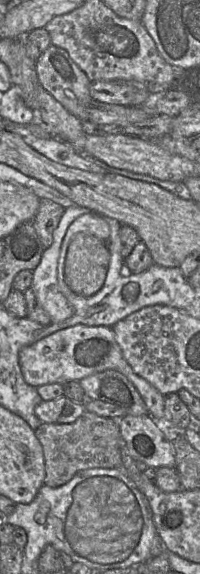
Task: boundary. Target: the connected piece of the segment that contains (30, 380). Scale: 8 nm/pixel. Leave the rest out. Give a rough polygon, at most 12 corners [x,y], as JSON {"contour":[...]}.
{"contour":[[78,324],[19,351],[33,387],[122,373],[149,415],[164,395],[137,375],[112,327]]}

